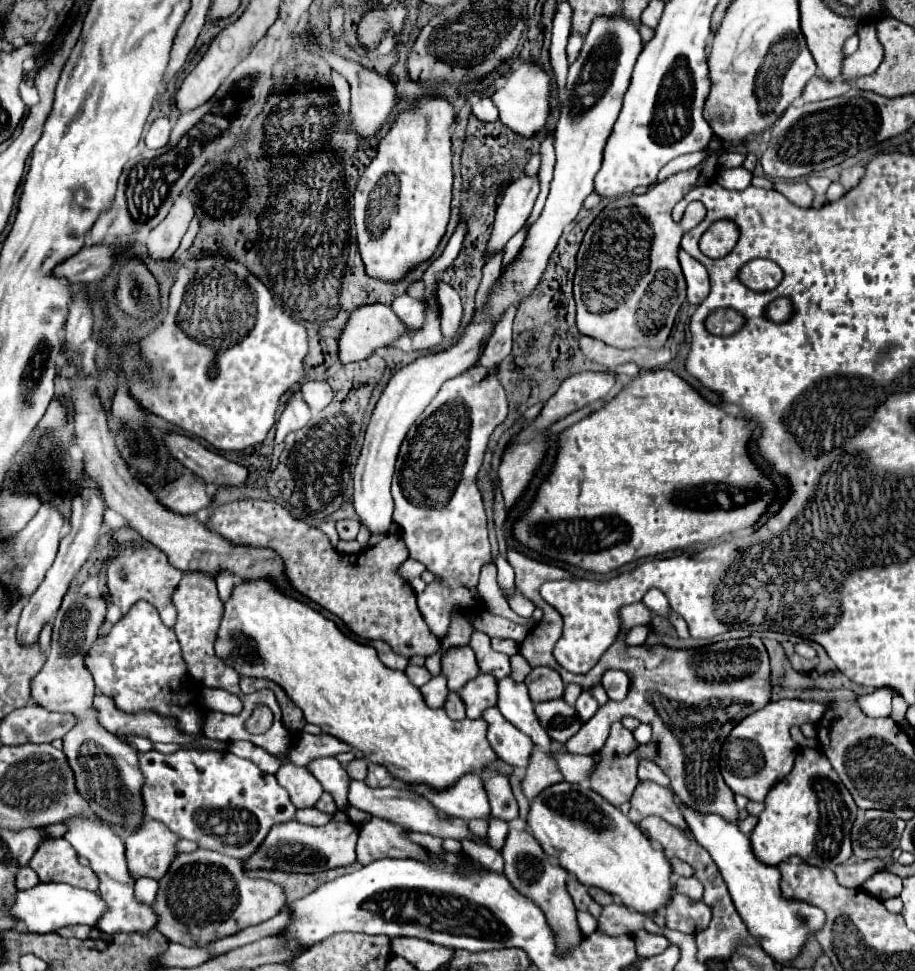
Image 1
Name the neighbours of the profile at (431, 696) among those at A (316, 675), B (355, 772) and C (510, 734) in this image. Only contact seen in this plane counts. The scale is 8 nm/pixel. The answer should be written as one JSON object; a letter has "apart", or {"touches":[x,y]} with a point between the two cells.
{"A":{"touches":[425,702]},"B":"apart","C":"apart"}

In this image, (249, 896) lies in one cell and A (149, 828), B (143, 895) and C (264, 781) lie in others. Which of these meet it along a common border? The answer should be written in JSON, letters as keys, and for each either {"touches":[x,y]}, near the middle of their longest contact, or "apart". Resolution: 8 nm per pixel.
{"A":{"touches":[168,866]},"B":{"touches":[156,892]},"C":{"touches":[222,854]}}

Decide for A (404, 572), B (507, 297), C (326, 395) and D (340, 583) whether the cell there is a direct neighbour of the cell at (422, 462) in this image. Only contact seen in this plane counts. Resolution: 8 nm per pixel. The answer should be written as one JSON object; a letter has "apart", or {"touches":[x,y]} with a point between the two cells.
{"A":{"touches":[418,562]},"B":{"touches":[406,435]},"C":"apart","D":{"touches":[424,620]}}

